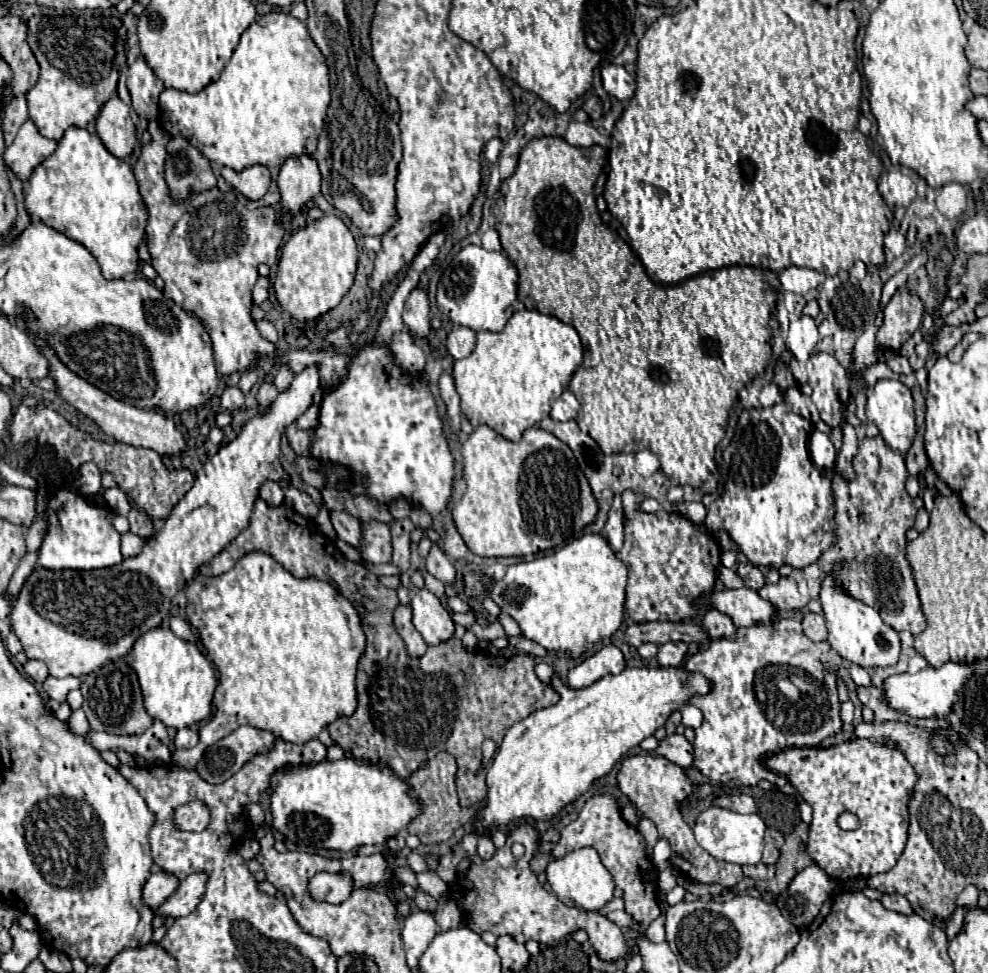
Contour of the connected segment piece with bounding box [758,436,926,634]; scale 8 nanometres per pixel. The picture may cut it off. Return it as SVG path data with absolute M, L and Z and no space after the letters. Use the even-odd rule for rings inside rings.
M876 436L860 442L852 464L856 472L852 482L842 480L838 474L832 480L832 492L836 496L834 534L838 540L814 564L794 570L790 576L780 578L778 584L764 584L758 594L772 602L776 610L800 610L812 598L818 598L820 584L834 562L844 562L838 578L848 594L872 606L894 630L918 634L926 628L926 620L920 610L910 564L904 558L906 530L914 526L918 510L904 488L909 477L904 456L898 450L892 450L882 436Z

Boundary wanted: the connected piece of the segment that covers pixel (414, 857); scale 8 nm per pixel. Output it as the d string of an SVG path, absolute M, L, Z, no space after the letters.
M410 852L410 854L408 854L408 864L410 864L410 868L412 868L416 874L430 870L430 868L428 868L426 858L424 858L424 856L420 856L420 854L414 854L414 852Z

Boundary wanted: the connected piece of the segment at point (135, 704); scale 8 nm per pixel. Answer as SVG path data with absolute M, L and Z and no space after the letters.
M110 662L102 666L98 672L88 674L82 680L80 692L84 696L82 710L86 712L86 718L92 730L102 730L118 736L132 736L132 734L144 734L146 728L152 724L152 718L148 716L142 704L142 692L140 692L136 674L126 662L124 664Z

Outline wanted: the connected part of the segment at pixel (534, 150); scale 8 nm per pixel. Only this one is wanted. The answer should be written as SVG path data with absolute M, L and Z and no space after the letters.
M534 138L532 142L528 142L518 158L518 166L514 170L514 174L510 178L506 178L502 182L500 188L500 198L496 200L494 206L494 214L496 214L496 222L494 228L500 234L500 242L504 252L508 254L510 262L516 266L518 270L518 298L524 303L528 310L538 310L542 314L550 314L556 316L558 320L570 324L576 328L576 332L580 334L582 346L584 346L584 364L576 370L576 374L572 376L570 382L570 390L578 396L582 408L580 414L576 418L578 426L586 426L586 432L598 442L600 450L604 454L614 454L614 452L638 452L638 450L652 450L658 460L660 460L660 468L666 476L676 478L682 486L694 486L700 488L702 492L714 492L718 486L718 468L714 462L714 452L718 442L724 438L726 432L726 420L728 420L728 412L738 396L738 390L742 386L746 386L750 380L754 380L756 376L760 376L768 364L770 358L770 328L768 328L768 320L772 315L776 305L776 292L766 292L770 289L780 289L780 281L778 275L770 270L759 269L750 266L728 266L728 268L718 268L718 270L708 270L706 274L698 274L692 276L688 280L684 280L682 284L674 284L674 286L656 286L644 272L644 266L640 262L638 256L634 256L634 250L630 250L630 242L628 242L628 232L624 230L622 222L618 218L612 218L606 200L602 198L600 190L593 188L598 178L598 174L602 172L602 164L606 162L606 150L593 146L590 148L576 148L570 146L564 138Z

